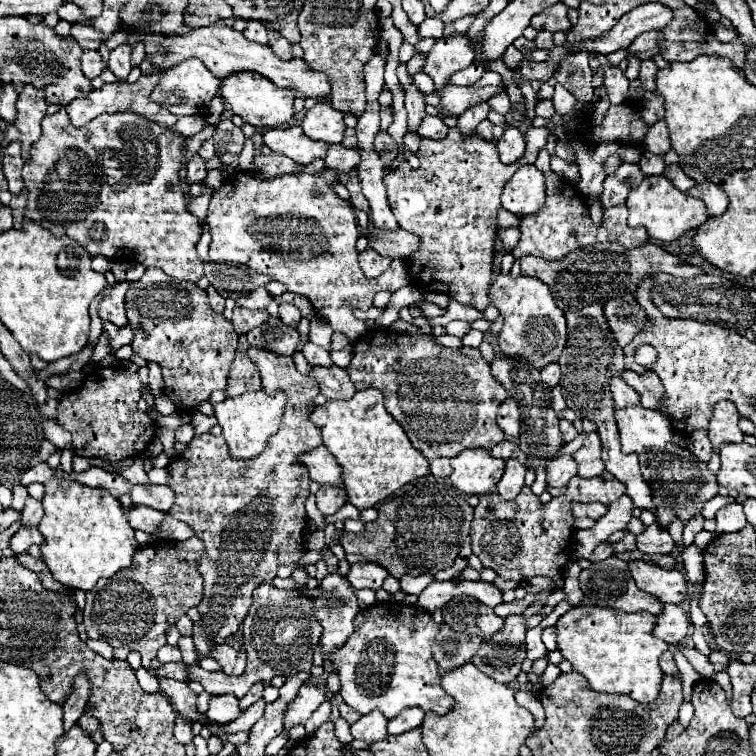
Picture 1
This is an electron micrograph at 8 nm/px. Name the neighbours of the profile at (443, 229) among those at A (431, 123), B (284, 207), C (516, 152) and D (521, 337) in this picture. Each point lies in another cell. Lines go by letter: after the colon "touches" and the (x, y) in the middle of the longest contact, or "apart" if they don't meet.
A: touches (436, 138)
B: touches (407, 270)
C: touches (500, 158)
D: touches (488, 294)

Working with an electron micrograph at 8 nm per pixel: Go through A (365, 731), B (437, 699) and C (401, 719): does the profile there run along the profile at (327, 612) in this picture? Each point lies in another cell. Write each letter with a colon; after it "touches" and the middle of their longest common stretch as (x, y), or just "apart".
A: apart
B: touches (348, 636)
C: apart

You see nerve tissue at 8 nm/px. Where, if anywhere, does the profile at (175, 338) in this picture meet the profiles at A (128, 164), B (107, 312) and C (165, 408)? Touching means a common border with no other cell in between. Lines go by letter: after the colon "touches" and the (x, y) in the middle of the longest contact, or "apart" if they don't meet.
A: touches (171, 276)
B: touches (124, 304)
C: touches (171, 400)

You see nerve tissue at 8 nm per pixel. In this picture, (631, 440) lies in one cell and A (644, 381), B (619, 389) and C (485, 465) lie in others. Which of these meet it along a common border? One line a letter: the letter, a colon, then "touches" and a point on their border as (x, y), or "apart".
A: touches (647, 407)
B: touches (627, 405)
C: apart

